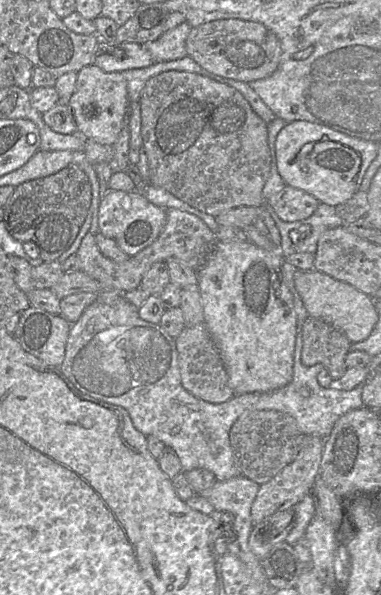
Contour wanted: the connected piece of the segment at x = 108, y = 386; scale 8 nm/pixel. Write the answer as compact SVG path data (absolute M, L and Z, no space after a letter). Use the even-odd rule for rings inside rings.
M284 259L281 270L283 281L293 296L296 313L296 339L293 378L288 385L280 389L271 392L235 395L232 399L219 404L210 403L194 396L183 387L181 382L175 338L172 338L159 324L141 319L138 314L139 308L127 301L123 292L113 290L100 291L95 301L83 311L75 323L71 324L66 342L65 358L59 369L81 393L110 405L124 408L138 431L145 436L153 435L172 448L180 459L182 472L202 468L212 472L218 481L242 475L233 456L229 433L234 422L245 411L277 410L288 413L294 417L302 433L326 439L342 415L363 406L361 395L364 383L358 384L351 390L342 390L337 387L324 388L318 383L317 375L325 367L322 364L303 365L301 361L302 331L308 313L294 284L294 275L298 269ZM301 387L309 388L309 397L300 394Z

